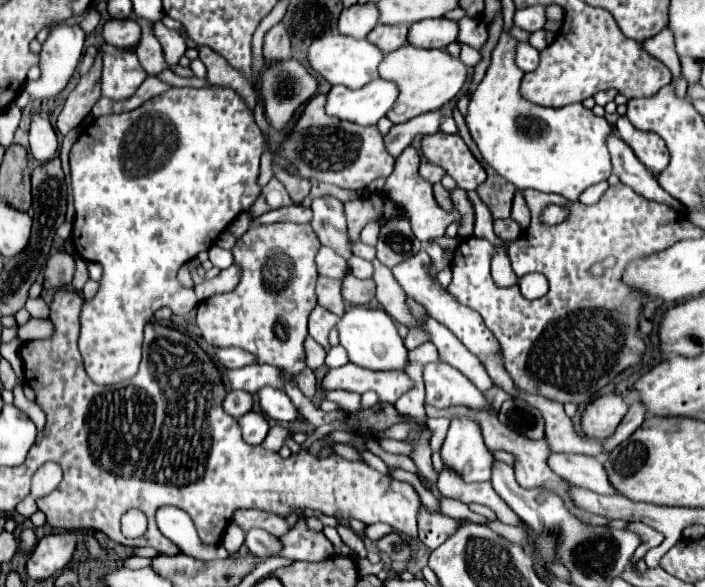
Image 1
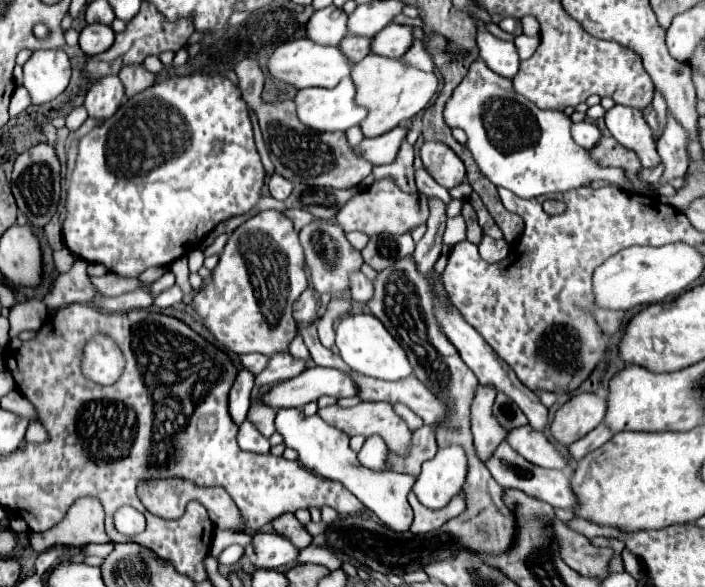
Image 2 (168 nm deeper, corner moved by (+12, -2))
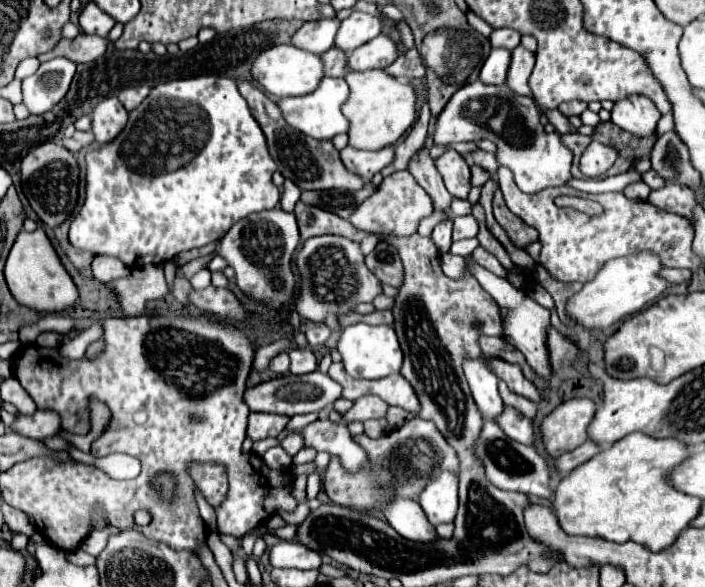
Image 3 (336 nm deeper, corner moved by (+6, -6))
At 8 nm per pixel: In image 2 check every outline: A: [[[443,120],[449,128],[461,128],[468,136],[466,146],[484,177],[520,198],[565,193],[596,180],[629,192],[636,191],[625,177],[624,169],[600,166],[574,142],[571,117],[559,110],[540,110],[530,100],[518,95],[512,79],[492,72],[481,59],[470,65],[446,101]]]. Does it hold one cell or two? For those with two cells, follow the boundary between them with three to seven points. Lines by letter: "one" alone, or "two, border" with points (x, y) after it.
A: one

